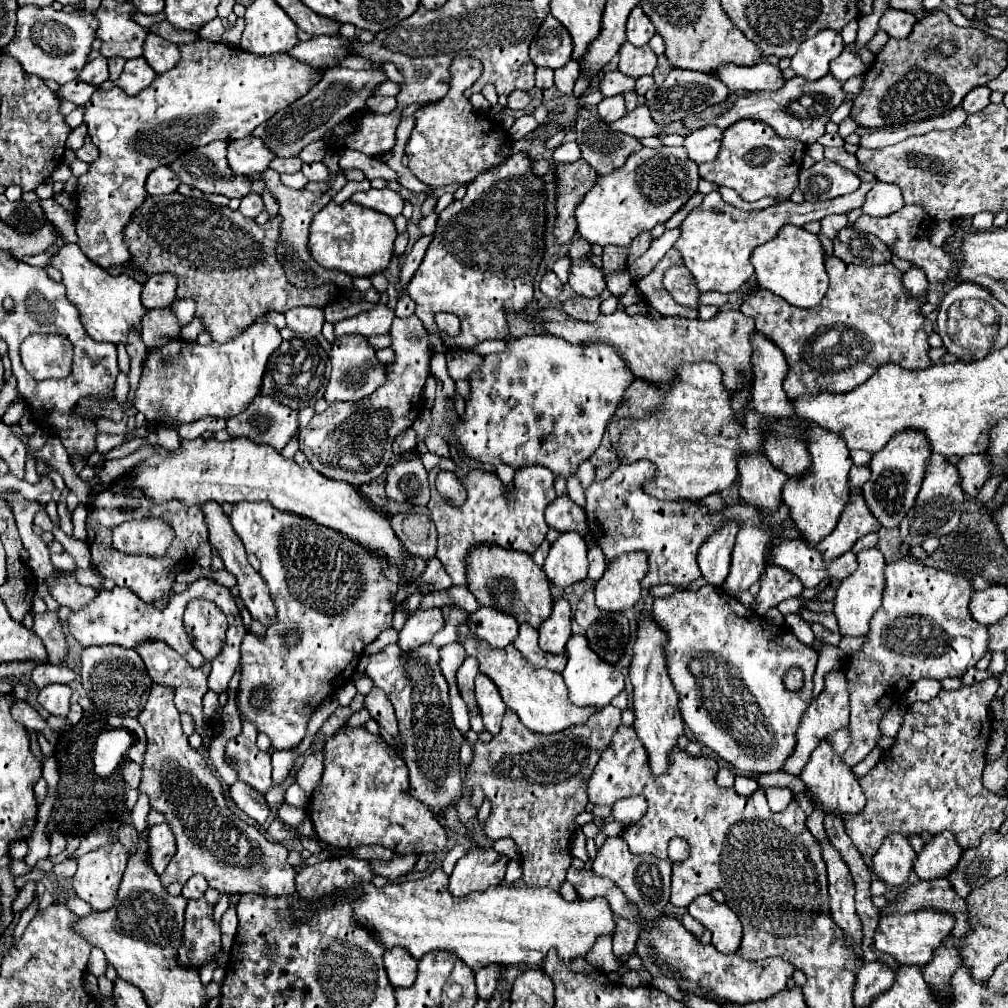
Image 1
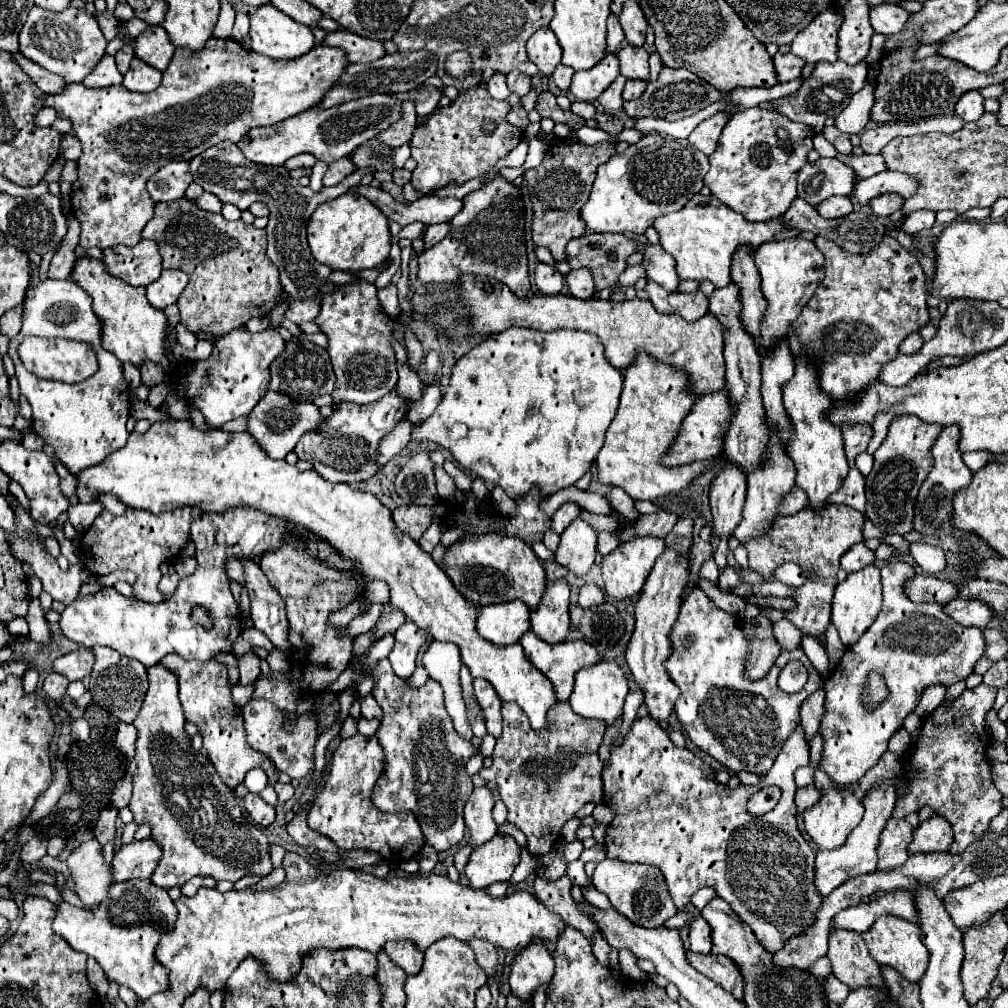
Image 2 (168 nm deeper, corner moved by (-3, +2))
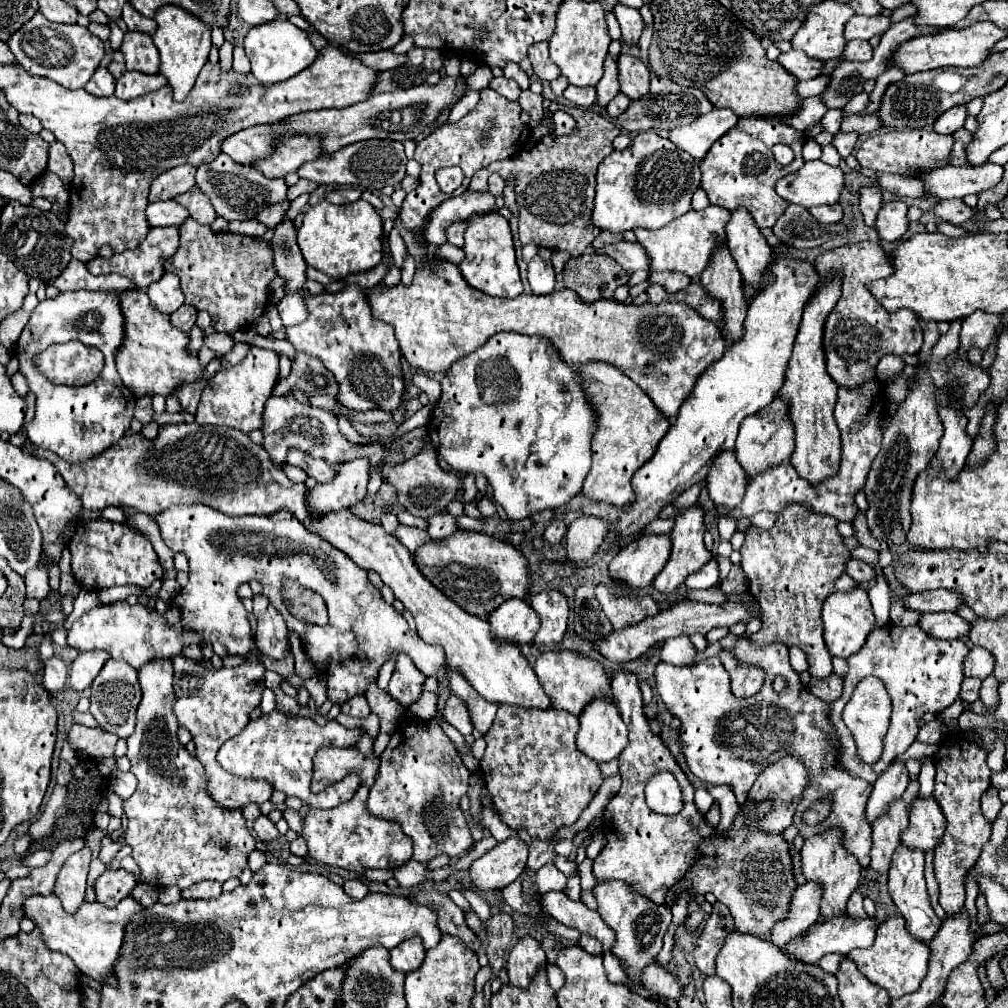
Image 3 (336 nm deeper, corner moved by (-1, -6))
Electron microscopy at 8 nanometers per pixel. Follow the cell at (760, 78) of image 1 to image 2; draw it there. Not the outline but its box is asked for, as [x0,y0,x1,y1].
[773,52,805,84]

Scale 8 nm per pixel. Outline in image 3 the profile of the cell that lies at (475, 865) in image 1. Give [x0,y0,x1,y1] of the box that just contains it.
[471,836,529,890]

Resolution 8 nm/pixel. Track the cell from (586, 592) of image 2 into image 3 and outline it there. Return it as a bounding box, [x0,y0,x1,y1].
[597,586,659,629]

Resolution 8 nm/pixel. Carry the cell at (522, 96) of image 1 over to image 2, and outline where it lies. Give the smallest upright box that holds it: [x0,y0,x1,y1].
[507,70,531,96]

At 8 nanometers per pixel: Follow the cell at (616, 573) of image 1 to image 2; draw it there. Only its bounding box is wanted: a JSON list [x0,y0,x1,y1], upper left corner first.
[601,538,665,600]

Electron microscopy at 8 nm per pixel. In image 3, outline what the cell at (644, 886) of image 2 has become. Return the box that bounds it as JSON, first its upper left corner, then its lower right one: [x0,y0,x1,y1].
[593,882,671,984]

